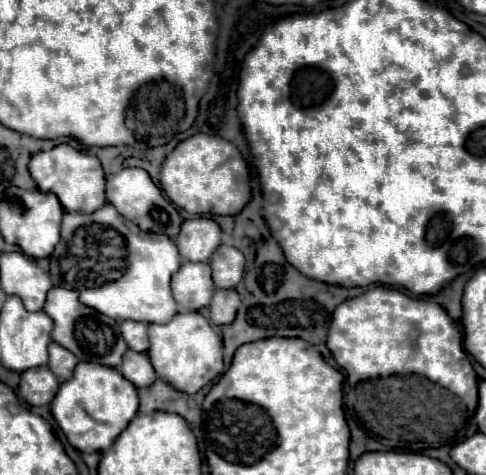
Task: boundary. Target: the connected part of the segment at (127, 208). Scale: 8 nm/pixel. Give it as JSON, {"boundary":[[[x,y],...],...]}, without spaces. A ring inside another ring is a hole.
{"boundary":[[[125,168],[117,174],[109,174],[107,202],[113,204],[121,216],[137,224],[141,230],[157,230],[157,234],[165,234],[171,240],[177,236],[177,230],[183,222],[183,216],[177,212],[177,208],[167,198],[163,198],[161,190],[153,184],[149,174],[141,168]]]}

